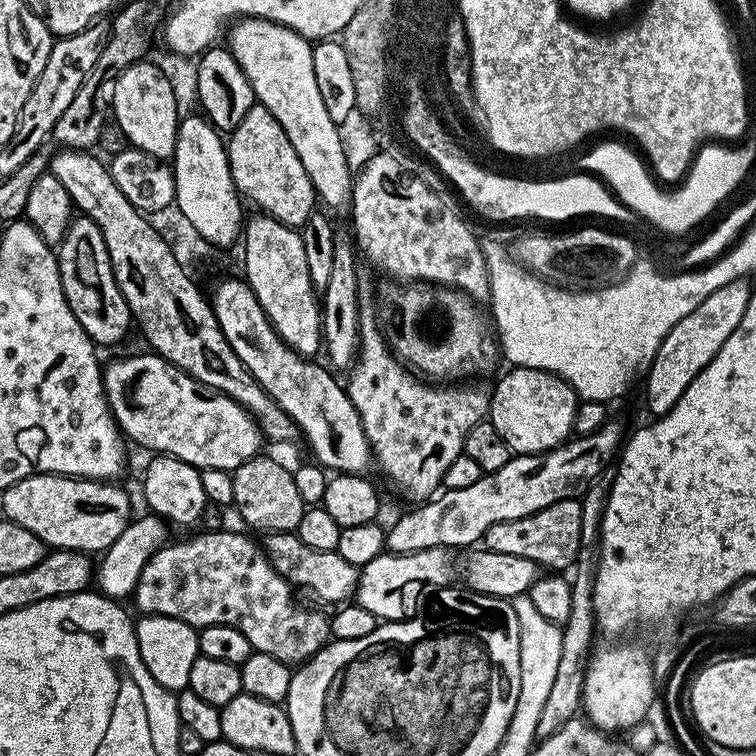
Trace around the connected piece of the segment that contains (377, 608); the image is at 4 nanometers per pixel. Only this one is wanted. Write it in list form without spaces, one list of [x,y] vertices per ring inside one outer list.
[[[427,548],[421,552],[385,551],[383,556],[366,562],[359,569],[354,593],[355,603],[370,610],[370,614],[374,614],[380,622],[410,620],[421,611],[422,601],[425,599],[424,591],[427,588],[439,590],[453,583],[452,556],[453,553],[447,548]]]

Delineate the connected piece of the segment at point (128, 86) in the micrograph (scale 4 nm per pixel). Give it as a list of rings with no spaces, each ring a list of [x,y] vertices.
[[[148,63],[130,65],[113,82],[111,115],[116,124],[122,126],[122,134],[126,134],[131,147],[167,161],[176,154],[176,135],[180,129],[182,112],[176,109],[176,92],[167,74],[158,65]]]

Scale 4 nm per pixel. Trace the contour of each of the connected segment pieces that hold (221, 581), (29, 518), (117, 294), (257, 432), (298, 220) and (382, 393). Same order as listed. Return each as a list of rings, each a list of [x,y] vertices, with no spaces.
[[[204,532],[177,544],[165,543],[159,547],[142,568],[134,601],[137,613],[146,616],[176,616],[197,630],[221,624],[234,626],[250,638],[253,649],[278,658],[283,664],[299,666],[318,654],[330,640],[330,620],[320,612],[299,608],[292,597],[293,585],[280,577],[269,562],[263,547],[240,532]]]
[[[27,476],[3,489],[3,515],[18,526],[26,526],[30,534],[38,534],[49,549],[65,548],[75,552],[103,554],[122,530],[126,530],[133,515],[132,504],[120,486],[116,482],[75,476]]]
[[[77,215],[68,225],[58,245],[58,259],[66,302],[70,310],[74,310],[74,318],[78,318],[82,330],[86,330],[88,337],[97,346],[118,343],[127,334],[128,327],[133,327],[132,312],[128,309],[122,290],[118,290],[110,254],[106,250],[106,238],[102,238],[102,230],[94,226],[89,216]]]
[[[155,354],[124,356],[103,365],[104,393],[108,409],[116,419],[116,426],[129,441],[149,448],[149,453],[177,456],[195,468],[217,468],[232,472],[242,462],[254,458],[261,451],[262,433],[256,420],[234,398],[192,379],[178,366]]]
[[[260,103],[253,104],[250,110],[246,110],[246,118],[238,122],[238,126],[233,128],[226,140],[226,151],[228,154],[228,165],[230,174],[234,178],[234,186],[237,192],[245,201],[257,204],[259,211],[265,216],[273,216],[278,222],[282,222],[288,228],[297,230],[303,228],[306,218],[317,207],[318,197],[316,191],[312,189],[310,178],[306,174],[306,169],[302,167],[302,158],[294,151],[294,146],[290,146],[290,138],[286,138],[286,130],[266,110],[266,106]]]
[[[368,310],[360,313],[360,351],[357,352],[356,363],[347,376],[346,391],[354,410],[358,410],[362,430],[366,434],[368,445],[372,447],[375,467],[380,467],[381,474],[406,499],[416,500],[412,502],[424,502],[437,495],[450,462],[454,462],[454,458],[461,456],[464,451],[466,434],[470,434],[476,423],[489,415],[489,389],[437,386],[435,383],[425,382],[393,356],[391,348],[384,341],[384,334],[378,327],[375,315]]]

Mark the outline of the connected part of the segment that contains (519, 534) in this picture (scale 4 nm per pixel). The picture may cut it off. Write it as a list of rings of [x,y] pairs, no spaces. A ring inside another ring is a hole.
[[[563,500],[554,502],[554,506],[546,506],[546,510],[538,510],[526,518],[503,520],[492,524],[486,530],[482,544],[484,548],[498,550],[498,554],[514,554],[517,558],[530,558],[541,569],[563,570],[576,560],[582,538],[581,501]]]

